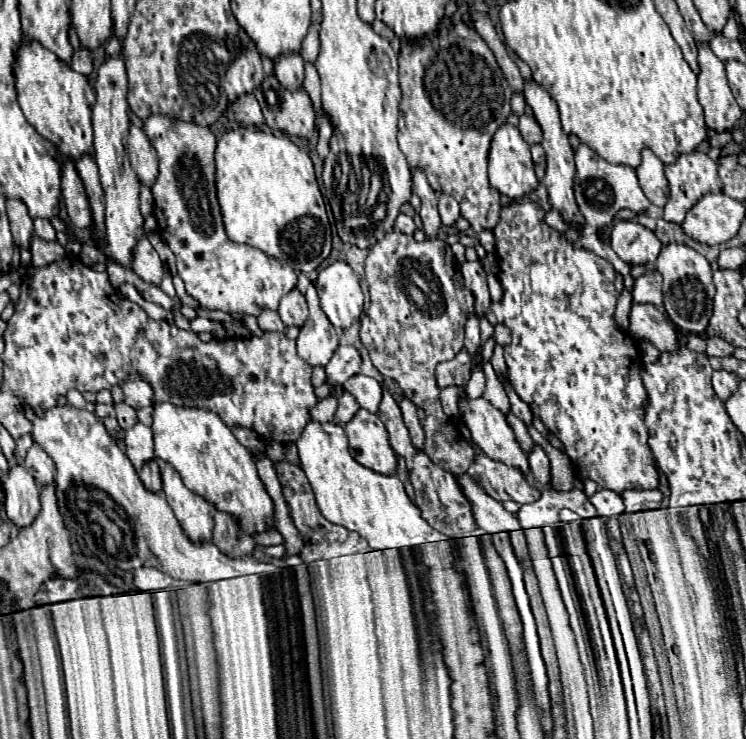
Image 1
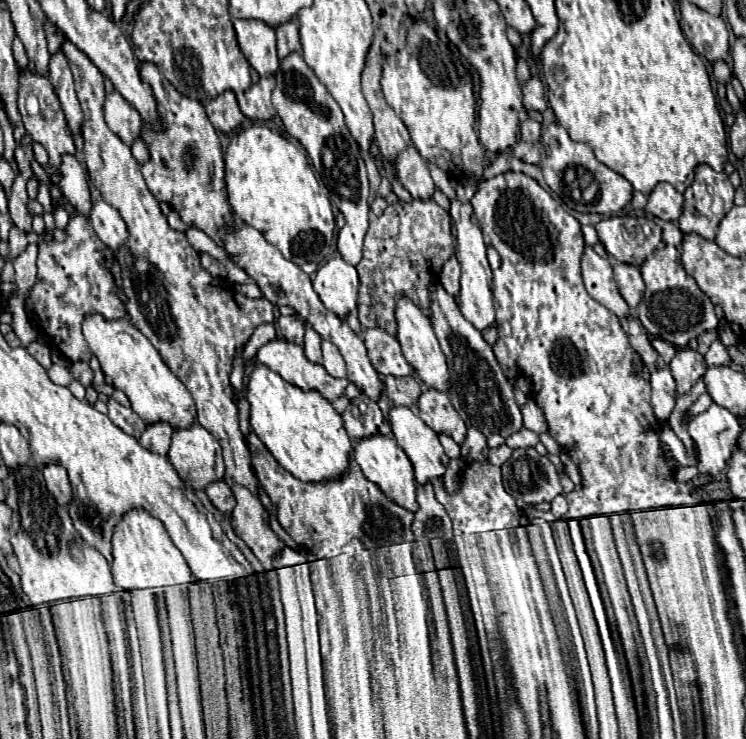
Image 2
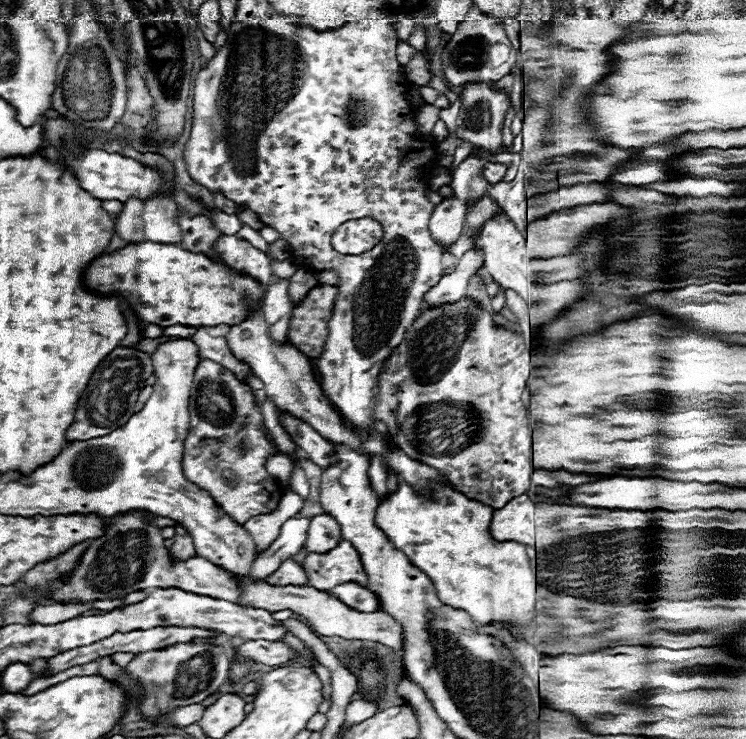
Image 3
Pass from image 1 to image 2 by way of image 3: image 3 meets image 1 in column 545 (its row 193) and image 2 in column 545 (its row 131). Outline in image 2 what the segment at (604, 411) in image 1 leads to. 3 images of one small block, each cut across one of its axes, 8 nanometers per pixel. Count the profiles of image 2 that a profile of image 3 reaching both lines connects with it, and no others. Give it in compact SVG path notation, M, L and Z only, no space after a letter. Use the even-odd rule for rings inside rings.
M516 172L480 182L470 202L486 246L496 248L502 258L502 266L494 270L492 280L500 334L494 344L494 354L506 376L514 376L514 366L520 366L524 376L532 380L532 398L548 420L550 436L568 452L582 474L582 490L566 495L566 518L578 520L662 506L694 506L698 500L692 494L682 494L672 478L678 464L662 458L656 418L650 408L648 382L634 372L634 352L622 332L618 316L590 298L584 288L580 272L584 238L578 220L564 212L536 180Z

